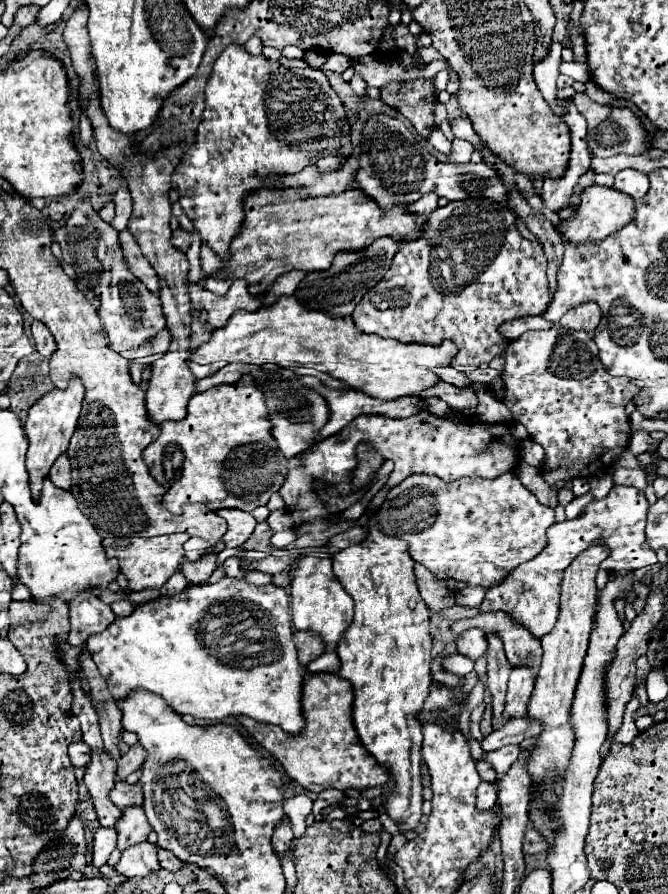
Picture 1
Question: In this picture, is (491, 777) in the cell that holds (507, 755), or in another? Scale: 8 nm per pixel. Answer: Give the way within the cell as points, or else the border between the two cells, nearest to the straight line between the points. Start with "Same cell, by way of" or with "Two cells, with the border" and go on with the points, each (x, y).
Two cells, with the border (478, 758), (483, 759), (488, 763), (491, 763), (492, 767), (496, 770), (496, 773), (499, 776)

